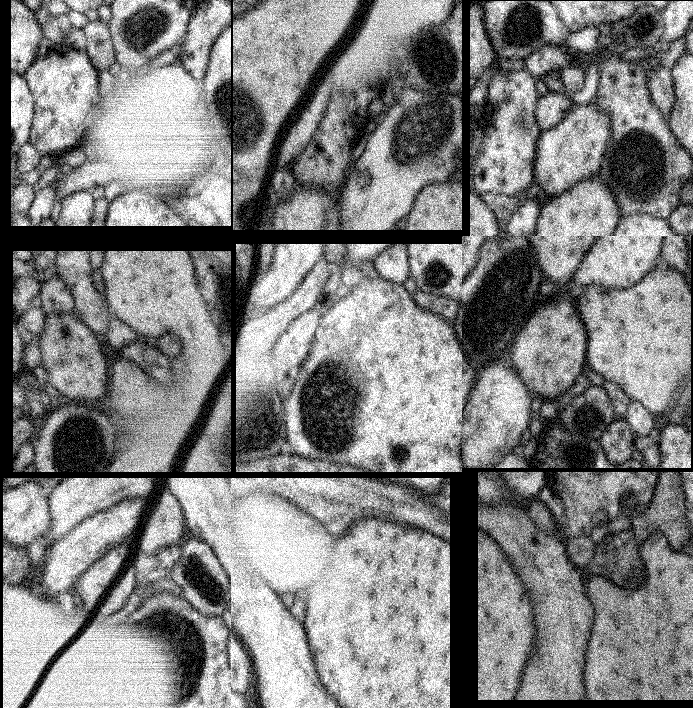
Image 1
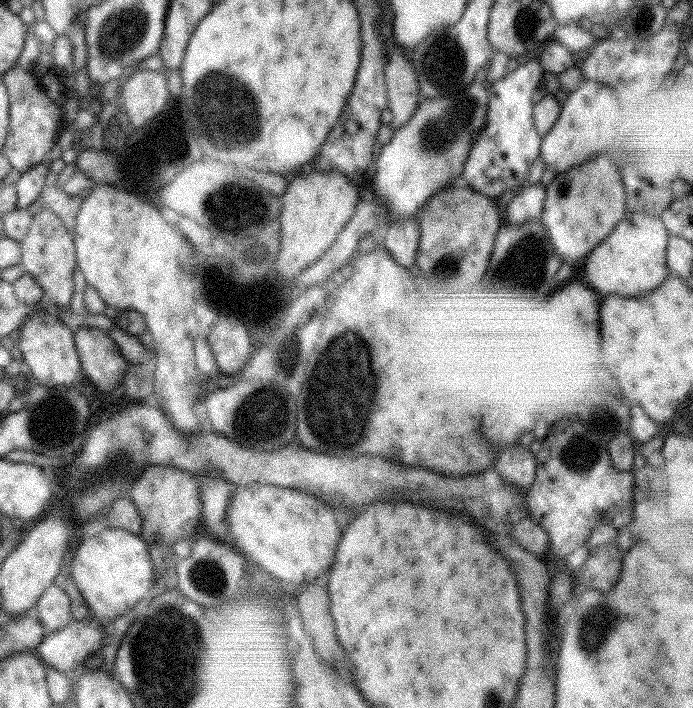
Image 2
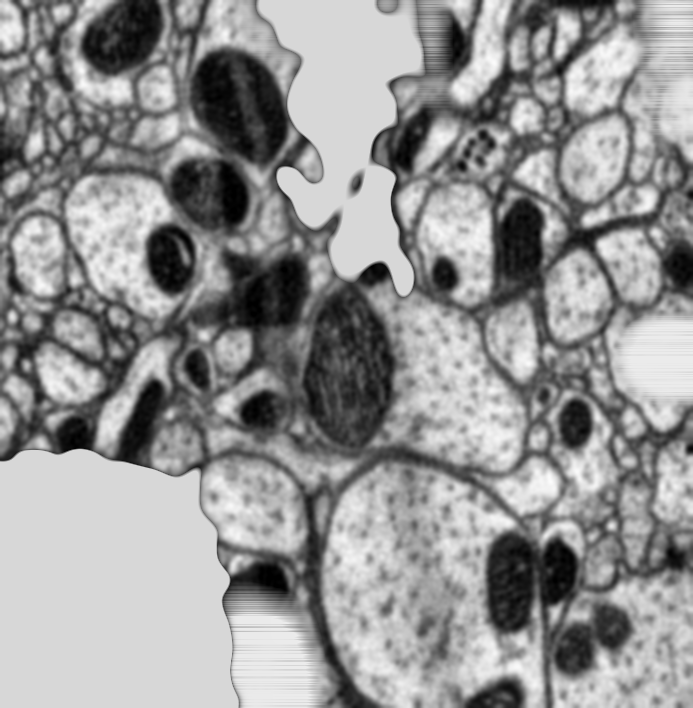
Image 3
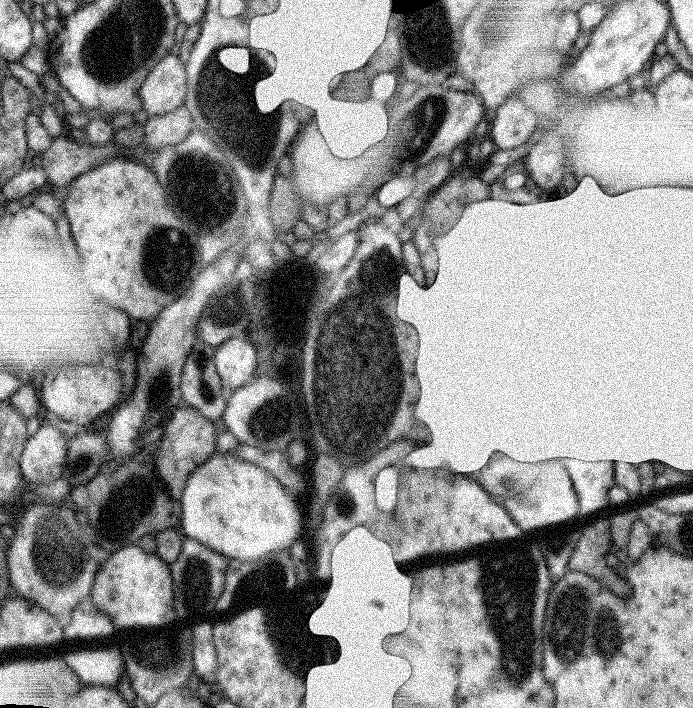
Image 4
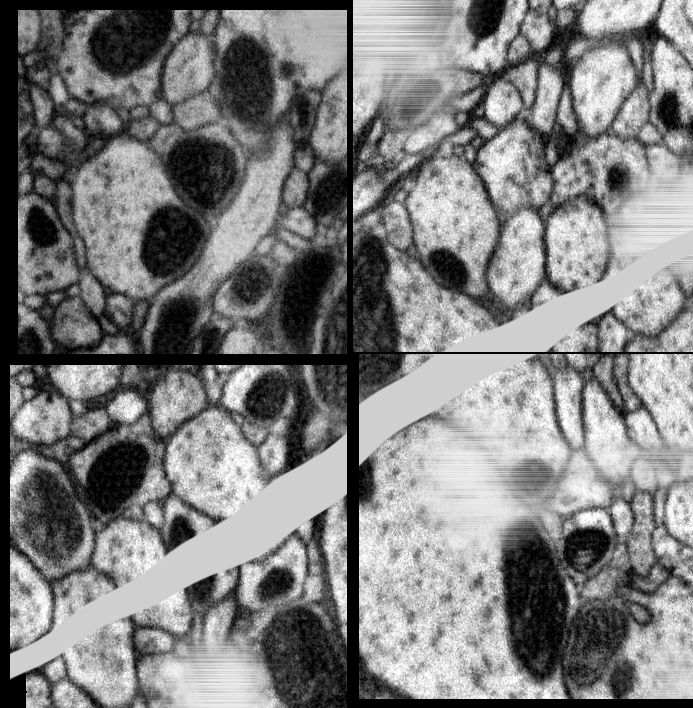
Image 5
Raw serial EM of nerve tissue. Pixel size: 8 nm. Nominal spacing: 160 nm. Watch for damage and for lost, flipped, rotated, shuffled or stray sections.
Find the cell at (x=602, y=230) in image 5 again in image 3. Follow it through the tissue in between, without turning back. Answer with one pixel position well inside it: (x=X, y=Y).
(x=578, y=297)

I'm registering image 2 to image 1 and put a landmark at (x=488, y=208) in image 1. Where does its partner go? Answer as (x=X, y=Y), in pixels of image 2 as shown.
(x=490, y=212)

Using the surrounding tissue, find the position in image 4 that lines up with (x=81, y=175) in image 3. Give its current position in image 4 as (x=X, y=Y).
(x=82, y=181)

